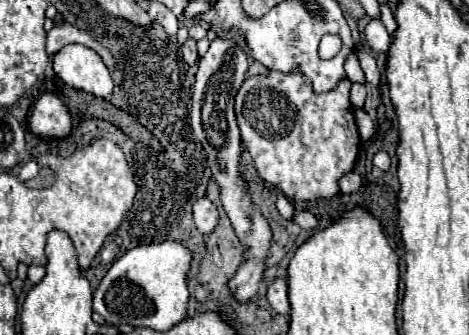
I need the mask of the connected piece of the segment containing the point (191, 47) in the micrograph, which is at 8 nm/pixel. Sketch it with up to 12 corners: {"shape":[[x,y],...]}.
{"shape":[[192,37],[182,45],[182,57],[188,65],[198,63],[196,41]]}

